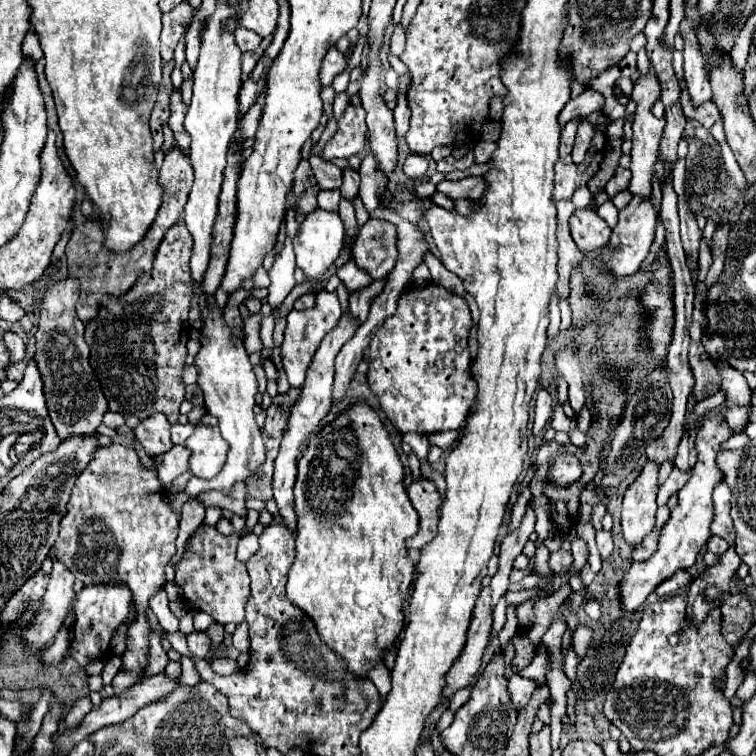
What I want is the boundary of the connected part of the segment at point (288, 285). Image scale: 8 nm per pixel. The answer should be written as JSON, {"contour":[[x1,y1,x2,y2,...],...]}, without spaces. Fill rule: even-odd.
{"contour":[[287,237,283,243,283,249,275,255,275,261,271,265,271,269,267,271,271,285,269,285,269,305,273,309,277,309,285,295,295,287,295,277,293,277,293,269,295,269,295,253,293,253,293,239]]}

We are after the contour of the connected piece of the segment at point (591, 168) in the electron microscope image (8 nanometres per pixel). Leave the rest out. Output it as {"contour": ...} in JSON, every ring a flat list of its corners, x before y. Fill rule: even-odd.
{"contour":[[593,111,587,117,575,117,571,119,563,129,561,129,561,139,559,139,559,161,555,163,555,191,553,191,553,201,561,199,571,199,573,193,579,187,587,187,587,181,595,177,599,171,599,165,605,157,607,151,607,137,605,137,605,115,603,111],[587,119,593,125,599,125,601,129,595,131,591,139,591,147,587,151,587,157,583,163,573,163,571,159,571,149,575,141,575,133,579,127,579,121]]}

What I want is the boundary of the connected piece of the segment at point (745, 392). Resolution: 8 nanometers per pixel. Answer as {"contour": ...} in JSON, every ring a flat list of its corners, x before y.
{"contour":[[717,363,717,369,723,377,723,383,721,383,721,389,727,391,727,401,725,405,731,407,731,405,741,405,741,407,751,407,751,389,743,377,741,371,733,369,733,367,727,367,723,363]]}

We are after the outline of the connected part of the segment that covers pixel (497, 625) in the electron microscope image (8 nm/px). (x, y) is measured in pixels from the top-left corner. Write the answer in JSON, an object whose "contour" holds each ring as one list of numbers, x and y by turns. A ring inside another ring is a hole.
{"contour":[[501,599,501,601,497,603,497,607,495,607,495,613,493,613,493,631,491,631,491,639,497,637,499,631,503,629,503,625,505,625,505,609,507,609,507,603,505,603,505,599]]}

